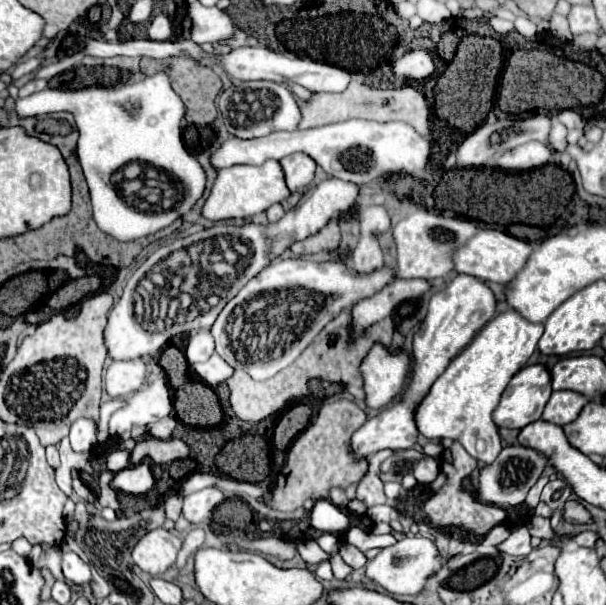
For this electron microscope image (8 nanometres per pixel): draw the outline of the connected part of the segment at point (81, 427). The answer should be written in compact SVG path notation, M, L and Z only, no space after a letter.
M80 418L70 428L70 446L74 452L88 452L96 444L96 424Z

